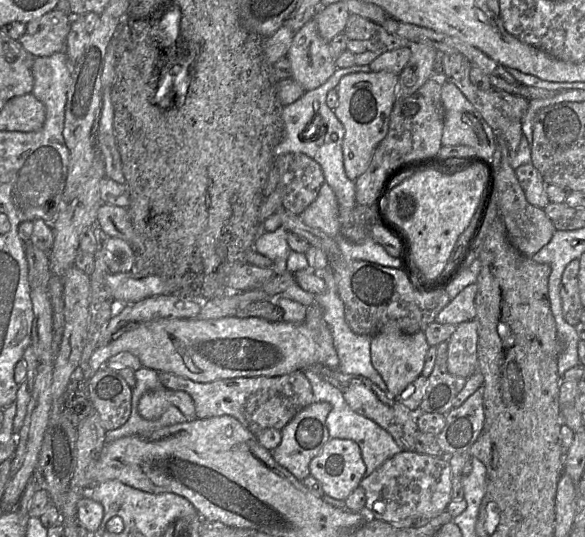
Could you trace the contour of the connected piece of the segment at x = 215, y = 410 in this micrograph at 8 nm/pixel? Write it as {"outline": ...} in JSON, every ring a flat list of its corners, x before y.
{"outline":[[304,371,275,377,235,377,205,383,174,373,159,372,159,380,165,388,183,391,191,396,195,404,195,418,230,415,253,434,267,428,281,430,303,409,315,403,311,384]]}

